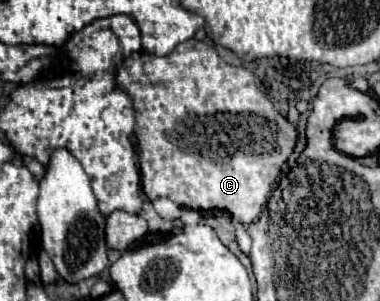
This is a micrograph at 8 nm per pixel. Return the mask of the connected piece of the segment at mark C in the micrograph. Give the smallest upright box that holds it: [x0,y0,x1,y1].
[116,39,298,225]

